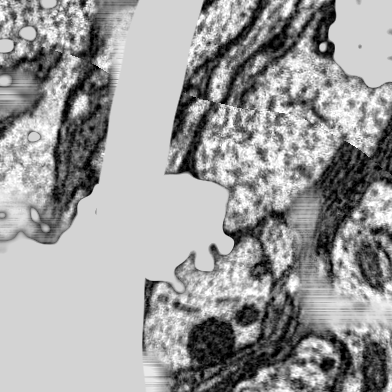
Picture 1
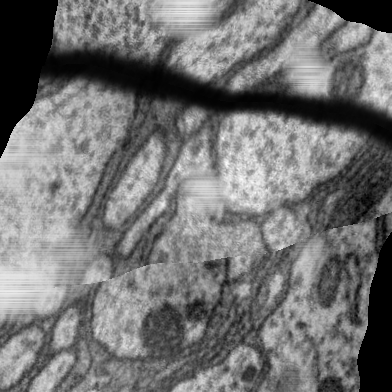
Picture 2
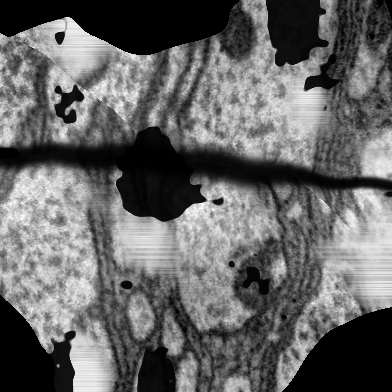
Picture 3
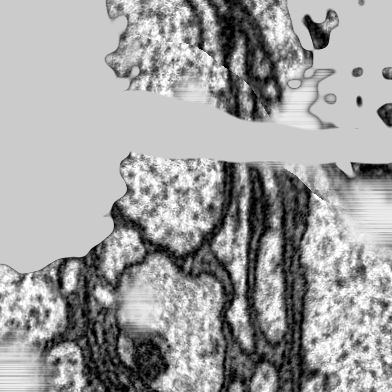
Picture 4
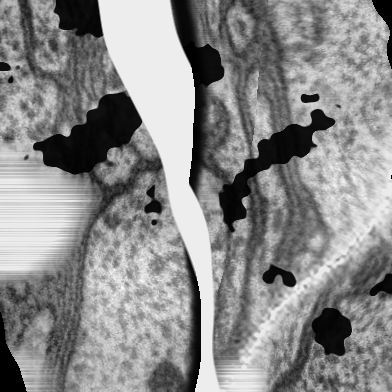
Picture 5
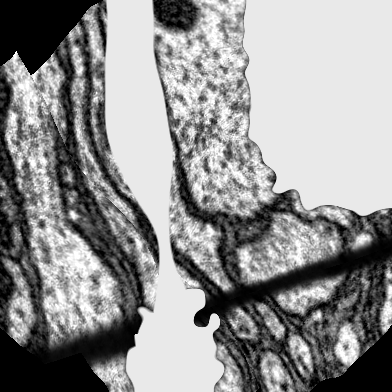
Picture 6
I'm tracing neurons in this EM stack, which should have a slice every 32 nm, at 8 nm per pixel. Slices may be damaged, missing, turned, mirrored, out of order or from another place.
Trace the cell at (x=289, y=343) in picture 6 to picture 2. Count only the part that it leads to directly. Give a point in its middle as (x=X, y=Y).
(x=58, y=365)

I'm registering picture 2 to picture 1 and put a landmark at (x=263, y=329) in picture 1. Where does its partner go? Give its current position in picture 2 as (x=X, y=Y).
(x=209, y=330)

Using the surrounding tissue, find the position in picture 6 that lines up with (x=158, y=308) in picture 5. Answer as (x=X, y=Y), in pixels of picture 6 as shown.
(x=209, y=87)

